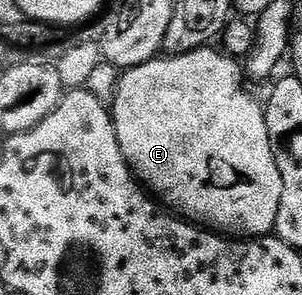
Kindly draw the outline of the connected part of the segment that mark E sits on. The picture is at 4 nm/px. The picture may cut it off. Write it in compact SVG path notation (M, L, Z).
M216 48L191 50L185 54L171 56L157 56L141 66L127 67L119 75L116 94L110 101L110 113L116 124L116 139L122 148L122 156L128 161L133 174L173 215L221 236L235 236L240 240L262 238L271 235L276 229L278 208L282 200L282 172L278 172L278 164L270 148L270 136L266 132L266 120L264 119L264 106L256 103L248 95L248 90L244 87L246 75L241 63L229 53L225 53L223 49L212 49Z

